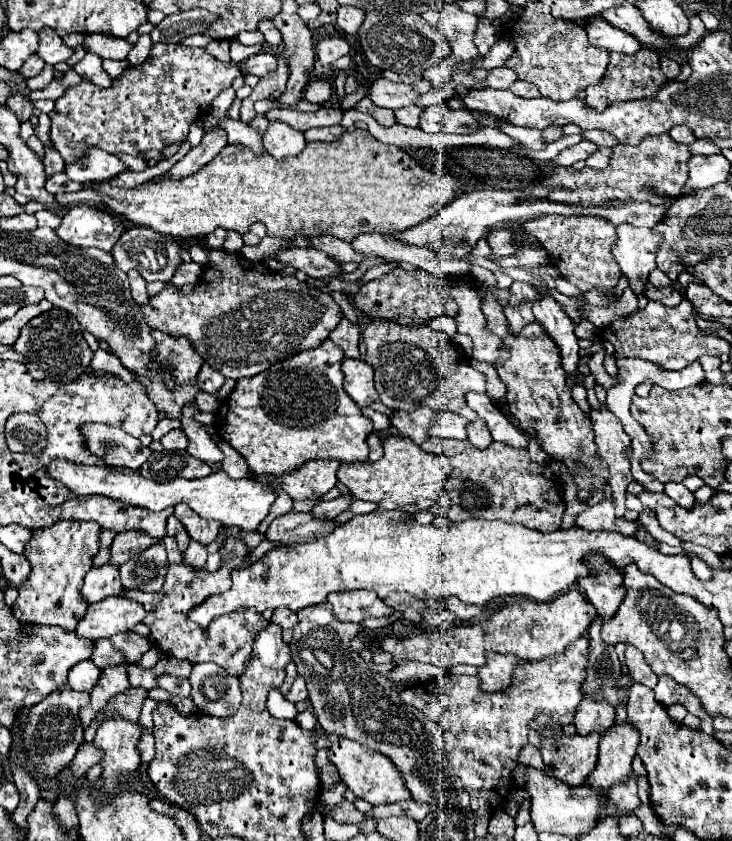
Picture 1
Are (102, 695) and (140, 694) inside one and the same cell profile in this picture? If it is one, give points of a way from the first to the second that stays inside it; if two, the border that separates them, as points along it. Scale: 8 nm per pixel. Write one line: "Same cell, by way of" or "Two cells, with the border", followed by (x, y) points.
Two cells, with the border (85, 729), (89, 728), (97, 720), (97, 717), (101, 715), (101, 711), (104, 711), (104, 708), (112, 701), (112, 698), (125, 694), (131, 687)

